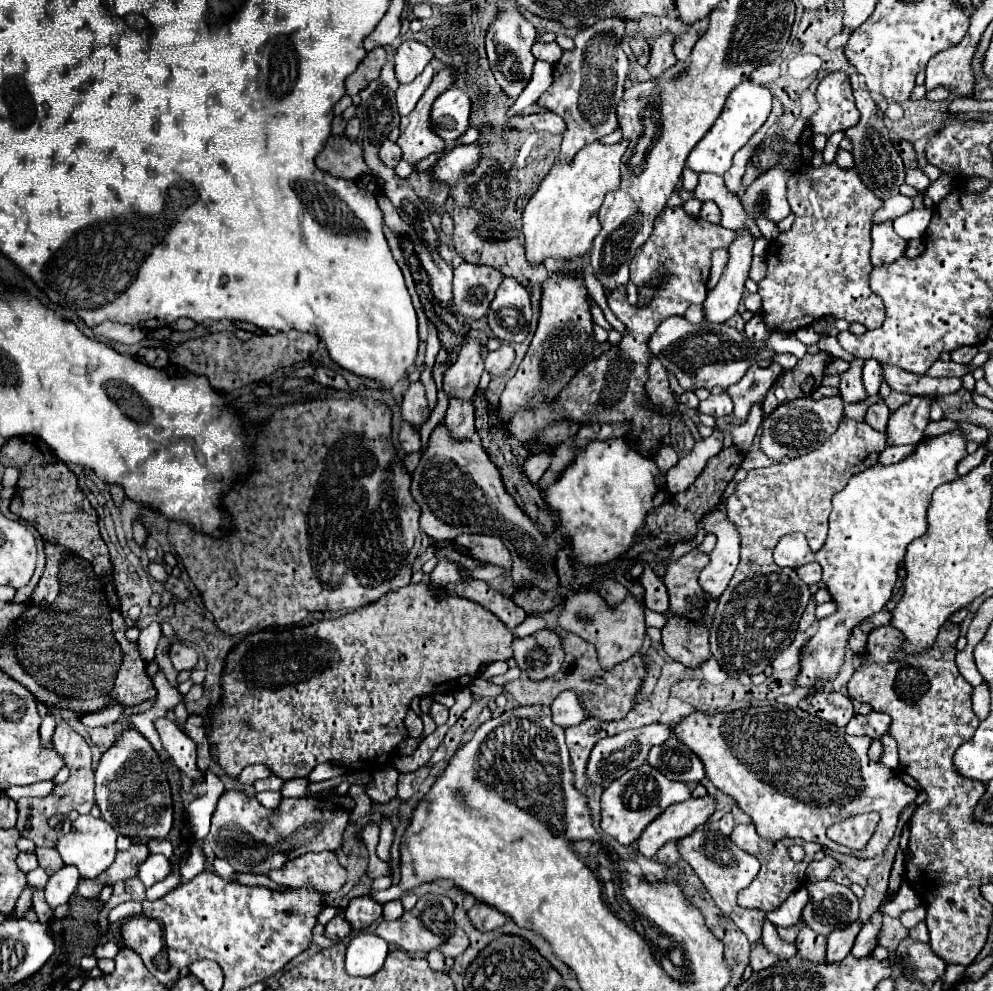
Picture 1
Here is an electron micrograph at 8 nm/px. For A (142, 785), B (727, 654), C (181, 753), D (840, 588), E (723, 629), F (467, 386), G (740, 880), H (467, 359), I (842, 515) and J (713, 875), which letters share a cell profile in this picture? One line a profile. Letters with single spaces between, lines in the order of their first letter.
A
B E
C
D I
F H
G J

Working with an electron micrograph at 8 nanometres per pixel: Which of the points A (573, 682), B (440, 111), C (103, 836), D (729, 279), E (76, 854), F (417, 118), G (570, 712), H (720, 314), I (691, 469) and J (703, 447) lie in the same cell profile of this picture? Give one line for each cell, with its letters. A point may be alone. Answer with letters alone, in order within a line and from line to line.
A
B
C E
D H
F
G
I J

